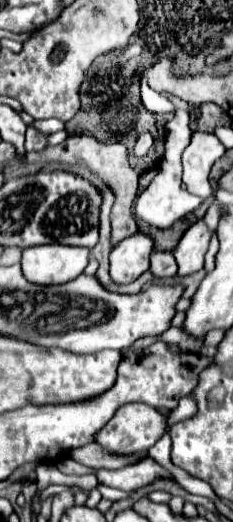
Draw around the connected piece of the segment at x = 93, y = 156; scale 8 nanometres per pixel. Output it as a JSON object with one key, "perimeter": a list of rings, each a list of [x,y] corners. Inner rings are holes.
{"perimeter":[[[70,135],[60,145],[48,147],[44,157],[48,157],[50,161],[60,161],[60,163],[68,163],[68,165],[90,167],[92,171],[98,173],[98,177],[102,177],[102,173],[104,173],[102,181],[106,181],[116,191],[116,203],[114,203],[114,209],[112,209],[112,239],[114,239],[114,243],[118,243],[124,237],[130,237],[132,233],[138,231],[138,223],[136,223],[133,208],[139,189],[139,174],[128,163],[126,145],[122,145],[122,143],[104,145],[90,135]],[[106,173],[110,173],[110,175],[106,175]]]}

